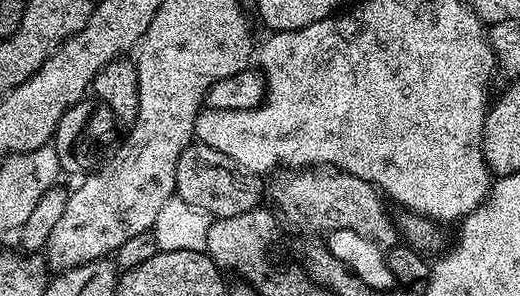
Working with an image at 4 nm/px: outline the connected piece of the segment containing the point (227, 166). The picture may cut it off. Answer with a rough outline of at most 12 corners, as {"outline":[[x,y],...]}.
{"outline":[[194,143],[175,167],[176,196],[213,219],[262,204],[262,178]]}

